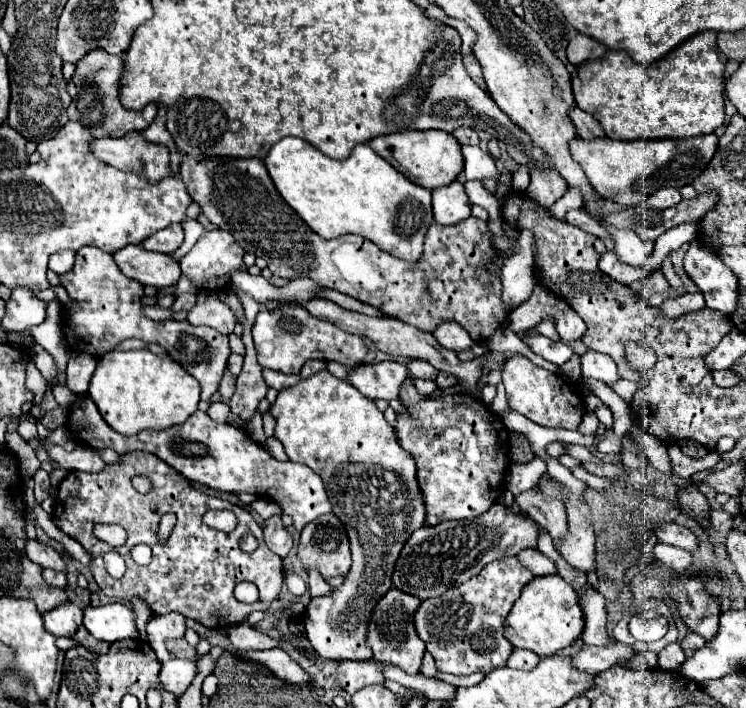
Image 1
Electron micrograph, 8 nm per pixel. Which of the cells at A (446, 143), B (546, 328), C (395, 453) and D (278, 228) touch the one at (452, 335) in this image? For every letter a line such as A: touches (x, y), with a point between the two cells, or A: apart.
A: apart
B: apart
C: apart
D: touches (460, 325)

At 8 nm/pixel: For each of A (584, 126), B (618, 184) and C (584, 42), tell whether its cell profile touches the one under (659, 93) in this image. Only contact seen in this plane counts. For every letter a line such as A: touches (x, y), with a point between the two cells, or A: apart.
A: touches (594, 117)
B: touches (657, 138)
C: touches (586, 61)

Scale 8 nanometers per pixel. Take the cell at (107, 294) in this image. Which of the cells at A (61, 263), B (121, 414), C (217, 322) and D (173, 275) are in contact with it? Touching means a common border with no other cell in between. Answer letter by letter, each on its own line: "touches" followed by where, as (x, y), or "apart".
A: touches (72, 266)
B: touches (187, 372)
C: touches (206, 325)
D: touches (124, 273)

